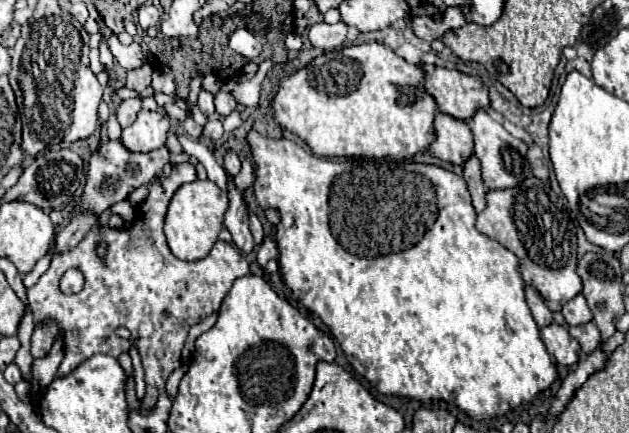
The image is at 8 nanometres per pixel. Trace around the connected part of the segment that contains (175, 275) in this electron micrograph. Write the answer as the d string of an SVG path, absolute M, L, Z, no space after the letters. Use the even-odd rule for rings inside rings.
M189 162L175 166L169 178L149 186L149 196L137 206L131 228L93 228L79 246L51 258L49 270L35 286L27 288L27 302L35 322L53 318L61 324L65 358L57 376L69 374L77 364L93 354L109 354L117 358L117 354L129 352L129 346L135 344L145 370L145 396L139 402L141 408L151 410L159 394L165 392L167 376L181 366L181 348L189 328L209 314L219 312L233 280L249 274L249 264L239 250L221 240L215 242L213 250L205 258L195 262L185 262L171 254L163 234L165 212L175 190L193 178L197 178L195 166ZM99 244L105 244L103 258L97 256ZM71 266L77 266L85 274L85 286L81 292L65 296L59 292L59 278ZM121 324L129 328L129 340L115 334L115 328Z

